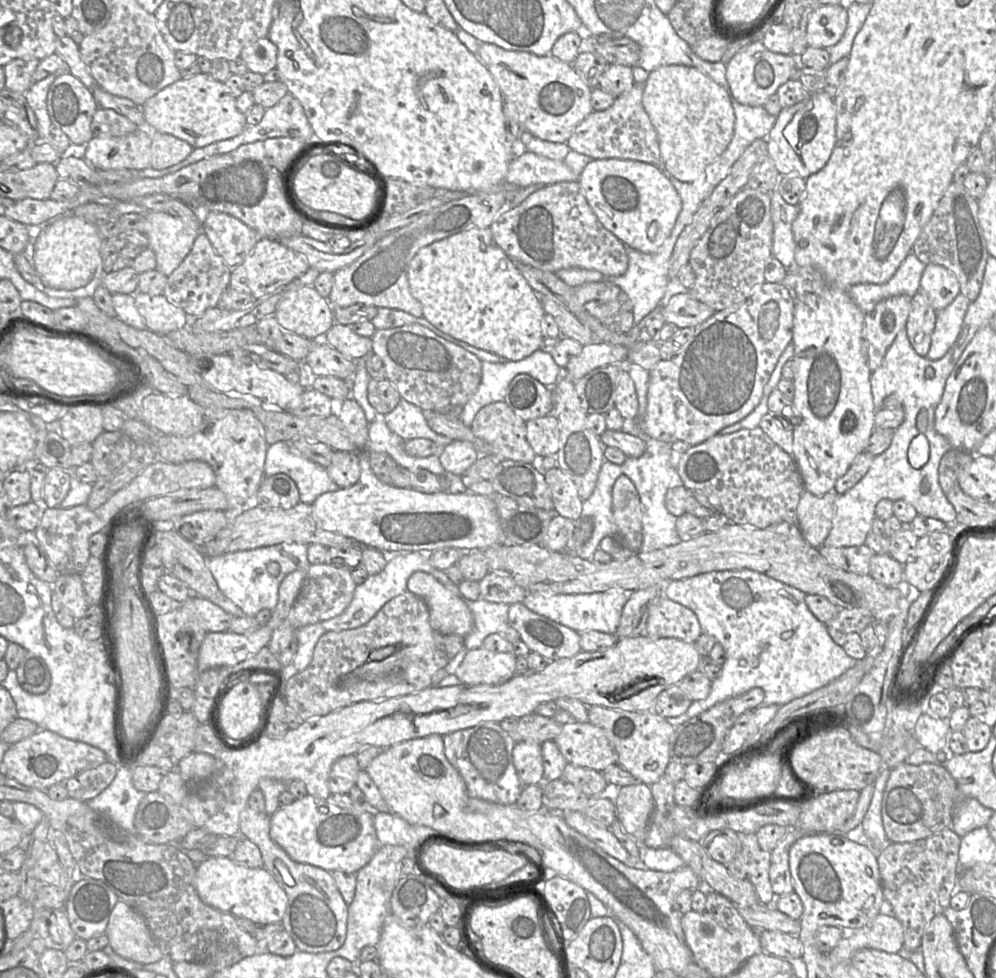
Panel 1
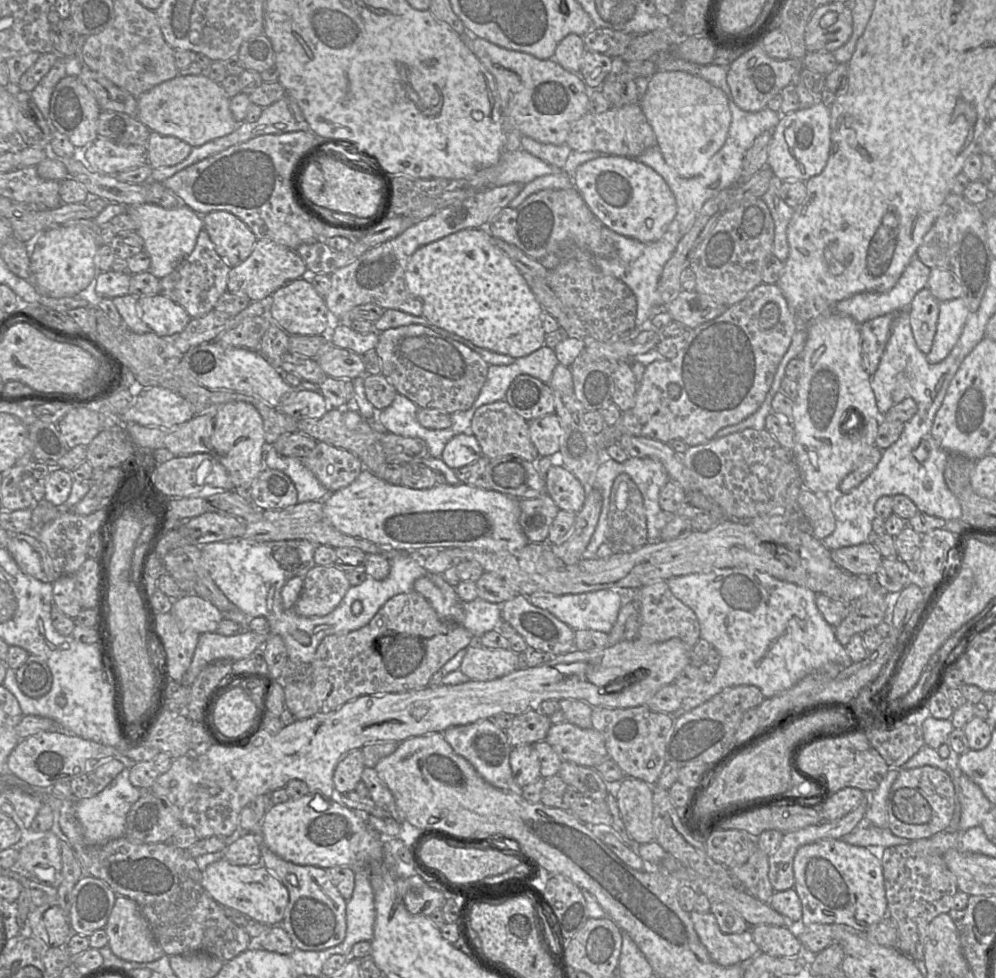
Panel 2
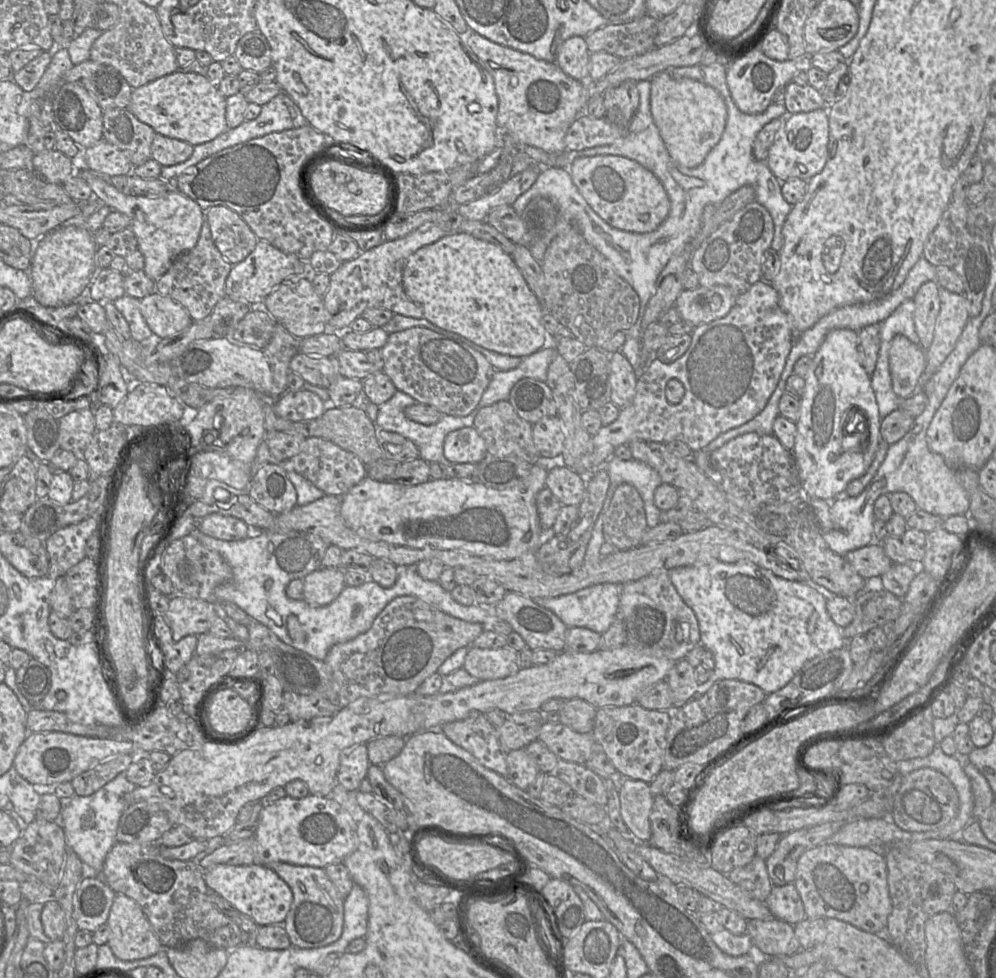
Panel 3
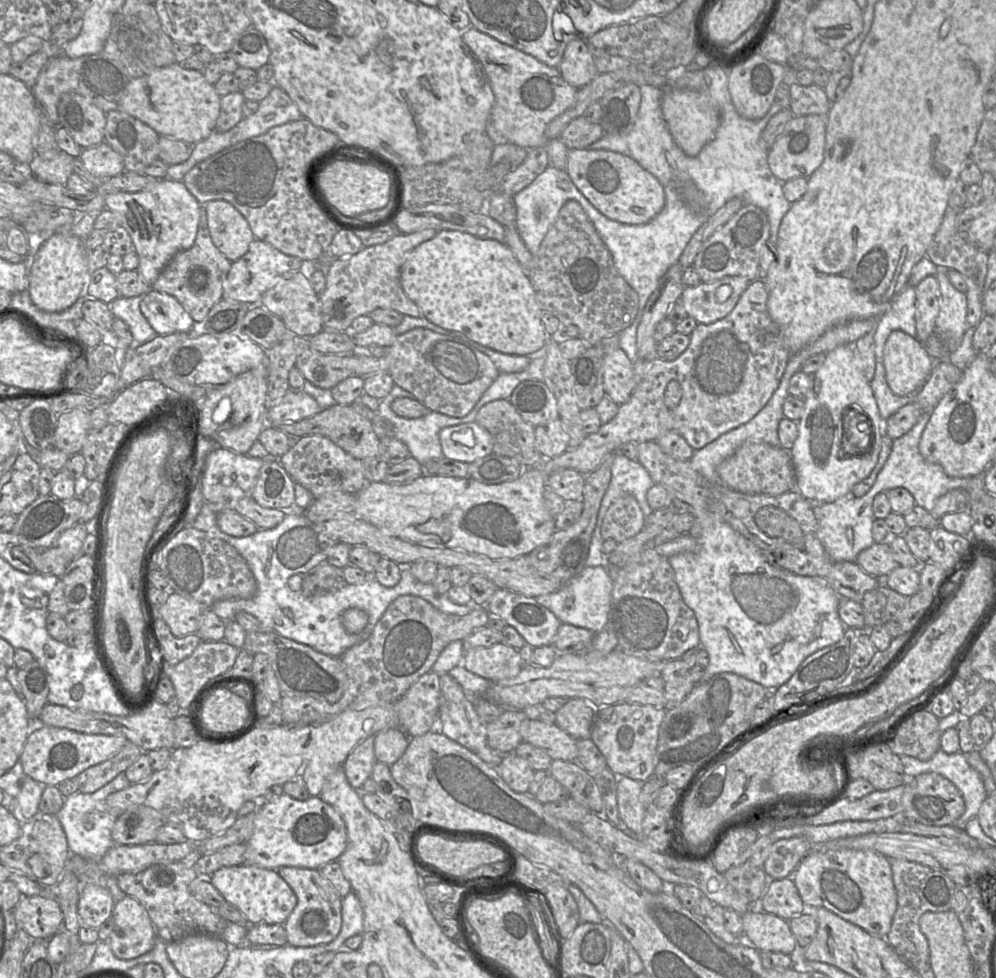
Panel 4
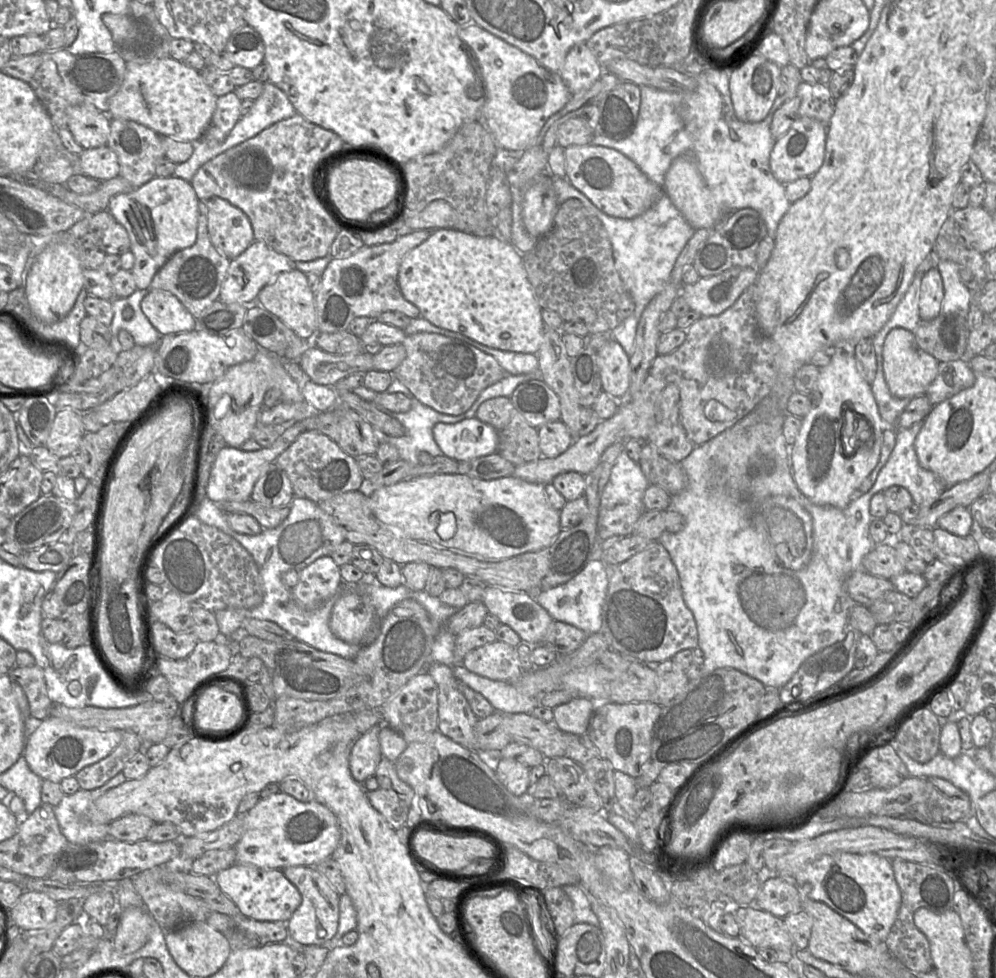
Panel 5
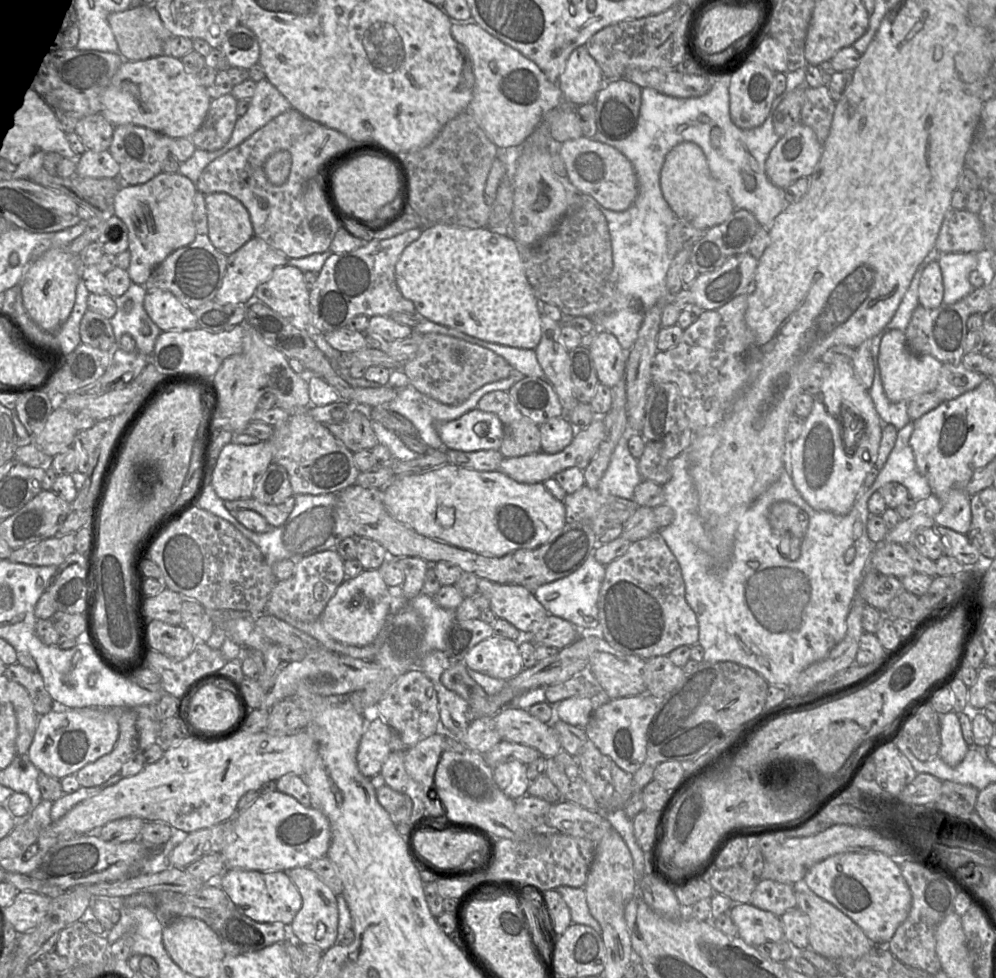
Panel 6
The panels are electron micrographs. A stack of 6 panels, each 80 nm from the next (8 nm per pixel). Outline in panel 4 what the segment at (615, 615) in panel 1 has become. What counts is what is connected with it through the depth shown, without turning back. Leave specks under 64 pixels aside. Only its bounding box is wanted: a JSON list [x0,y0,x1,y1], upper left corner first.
[537,565,613,633]

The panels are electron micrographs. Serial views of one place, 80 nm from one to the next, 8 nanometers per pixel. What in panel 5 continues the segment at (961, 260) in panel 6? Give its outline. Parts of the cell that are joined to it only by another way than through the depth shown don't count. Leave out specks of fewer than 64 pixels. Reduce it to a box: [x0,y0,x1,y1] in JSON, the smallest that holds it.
[937,260,972,318]

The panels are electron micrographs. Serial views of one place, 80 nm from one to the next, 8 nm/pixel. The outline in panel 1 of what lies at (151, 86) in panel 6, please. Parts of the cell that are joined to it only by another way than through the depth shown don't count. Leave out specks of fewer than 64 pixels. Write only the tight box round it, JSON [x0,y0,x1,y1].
[143,73,247,149]

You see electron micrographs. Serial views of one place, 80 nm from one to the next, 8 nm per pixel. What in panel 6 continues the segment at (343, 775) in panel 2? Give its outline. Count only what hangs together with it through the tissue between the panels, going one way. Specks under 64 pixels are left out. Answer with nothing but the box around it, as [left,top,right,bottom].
[356,719,392,778]

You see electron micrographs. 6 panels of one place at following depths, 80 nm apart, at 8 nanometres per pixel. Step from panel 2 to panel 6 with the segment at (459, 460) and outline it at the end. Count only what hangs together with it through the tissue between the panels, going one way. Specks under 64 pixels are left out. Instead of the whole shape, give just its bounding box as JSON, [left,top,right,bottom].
[437,408,503,452]

